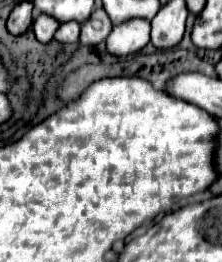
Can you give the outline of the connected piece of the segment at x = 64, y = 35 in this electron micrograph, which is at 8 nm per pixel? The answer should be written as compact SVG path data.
M65 22L59 26L59 30L55 32L55 40L63 42L63 44L73 44L79 40L79 24L77 22Z

